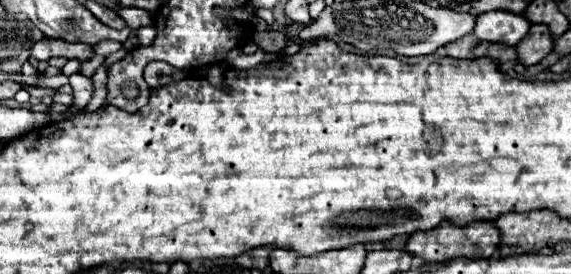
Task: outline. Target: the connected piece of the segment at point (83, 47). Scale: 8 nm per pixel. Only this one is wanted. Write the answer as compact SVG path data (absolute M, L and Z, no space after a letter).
M43 38L33 46L31 56L37 60L49 60L53 56L63 56L67 60L75 58L77 62L83 62L81 56L93 56L93 48L89 44L69 44L69 42L61 42L61 40Z

